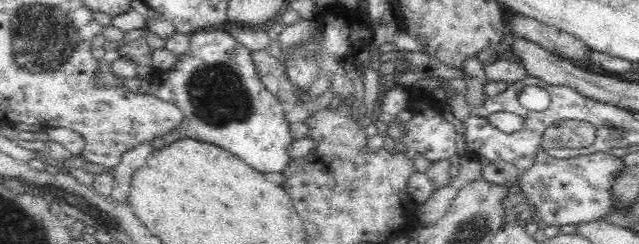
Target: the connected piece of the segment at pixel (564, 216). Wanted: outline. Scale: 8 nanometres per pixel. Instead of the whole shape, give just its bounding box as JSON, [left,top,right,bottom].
[515,150,623,227]

